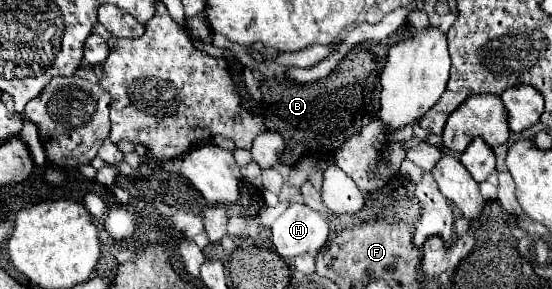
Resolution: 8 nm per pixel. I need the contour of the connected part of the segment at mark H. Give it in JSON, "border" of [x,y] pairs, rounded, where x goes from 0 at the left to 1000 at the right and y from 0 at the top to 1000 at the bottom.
{"border":[[[527,706],[495,775],[495,851],[505,879],[505,893],[513,900],[531,900],[534,886],[545,886],[545,879],[574,879],[589,837],[592,837],[592,817],[596,817],[596,782],[592,782],[592,761],[589,747],[582,747],[578,734],[563,727],[560,713],[553,706]]]}

